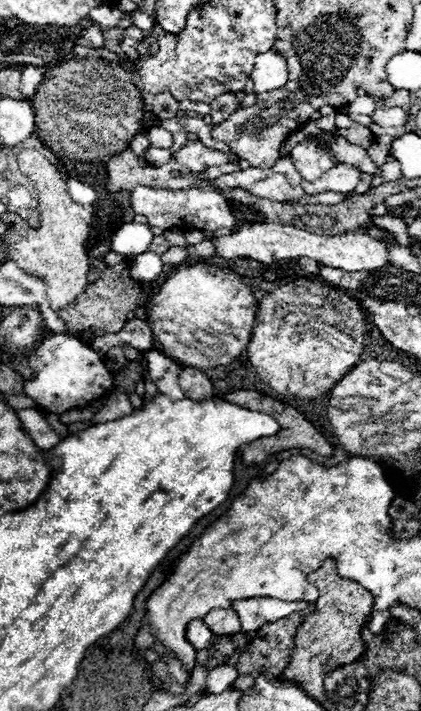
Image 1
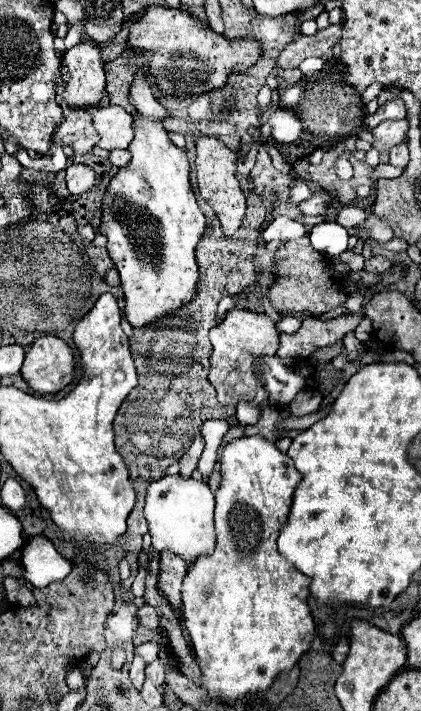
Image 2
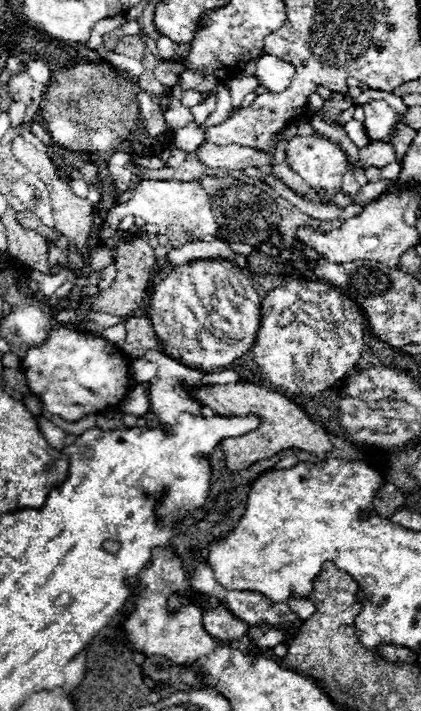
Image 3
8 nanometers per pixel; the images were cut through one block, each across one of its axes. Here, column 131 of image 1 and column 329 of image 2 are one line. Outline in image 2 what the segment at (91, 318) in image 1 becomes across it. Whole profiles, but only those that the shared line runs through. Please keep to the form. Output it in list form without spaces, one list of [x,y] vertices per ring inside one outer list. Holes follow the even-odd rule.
[[[308,236],[288,240],[276,252],[276,282],[270,286],[268,298],[280,314],[324,314],[336,308],[344,308],[346,294],[342,292],[340,280],[334,280],[326,272],[326,256],[310,246]]]

